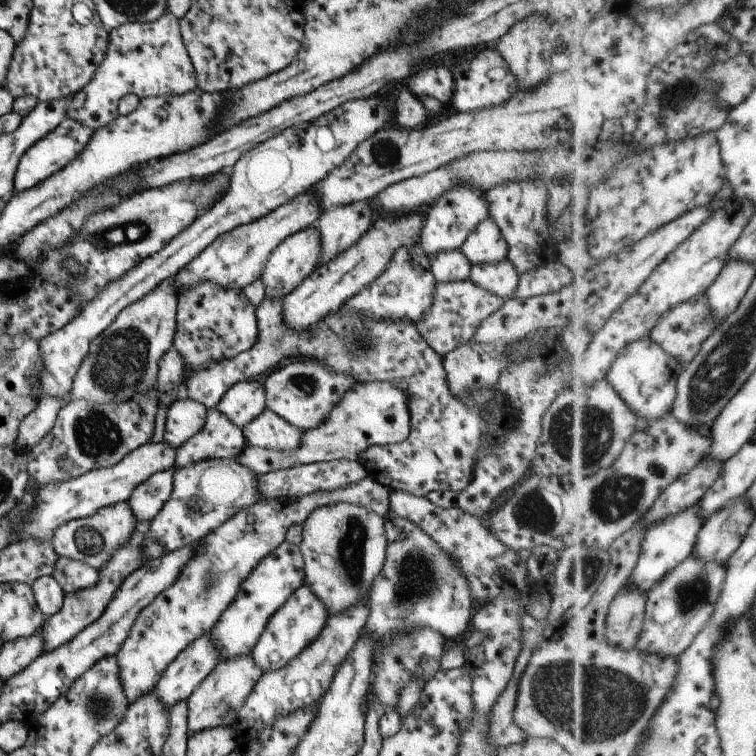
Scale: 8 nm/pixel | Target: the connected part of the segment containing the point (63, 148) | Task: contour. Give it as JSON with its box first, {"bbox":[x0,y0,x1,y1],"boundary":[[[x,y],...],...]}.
{"bbox":[14,117,94,191],"boundary":[[[67,117],[53,132],[44,136],[36,142],[20,160],[16,175],[14,176],[15,191],[29,190],[35,185],[42,183],[63,170],[70,162],[73,162],[86,148],[87,143],[92,139],[94,130],[84,124],[78,123],[71,117]]]}

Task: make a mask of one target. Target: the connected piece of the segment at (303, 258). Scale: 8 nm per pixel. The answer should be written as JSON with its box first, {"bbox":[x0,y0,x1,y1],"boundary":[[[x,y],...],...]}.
{"bbox":[261,224,321,301],"boundary":[[[316,224],[286,238],[286,241],[282,242],[269,255],[261,273],[261,282],[265,287],[265,298],[280,301],[292,290],[295,290],[320,264],[320,252],[321,239]]]}

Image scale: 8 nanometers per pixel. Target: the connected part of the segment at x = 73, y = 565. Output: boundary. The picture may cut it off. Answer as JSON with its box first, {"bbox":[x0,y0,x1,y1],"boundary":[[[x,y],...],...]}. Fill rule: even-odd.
{"bbox":[51,557,100,593],"boundary":[[[60,557],[51,575],[60,584],[64,593],[78,593],[97,586],[100,572],[86,562]]]}

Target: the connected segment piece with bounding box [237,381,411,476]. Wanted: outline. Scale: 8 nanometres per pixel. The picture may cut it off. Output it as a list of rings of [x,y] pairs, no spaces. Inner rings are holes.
[[[389,381],[358,383],[345,393],[343,400],[326,417],[324,425],[308,432],[302,431],[302,443],[297,450],[278,453],[248,445],[237,460],[258,476],[323,461],[359,461],[360,456],[372,446],[392,445],[408,438],[411,432],[408,400],[409,396]]]

